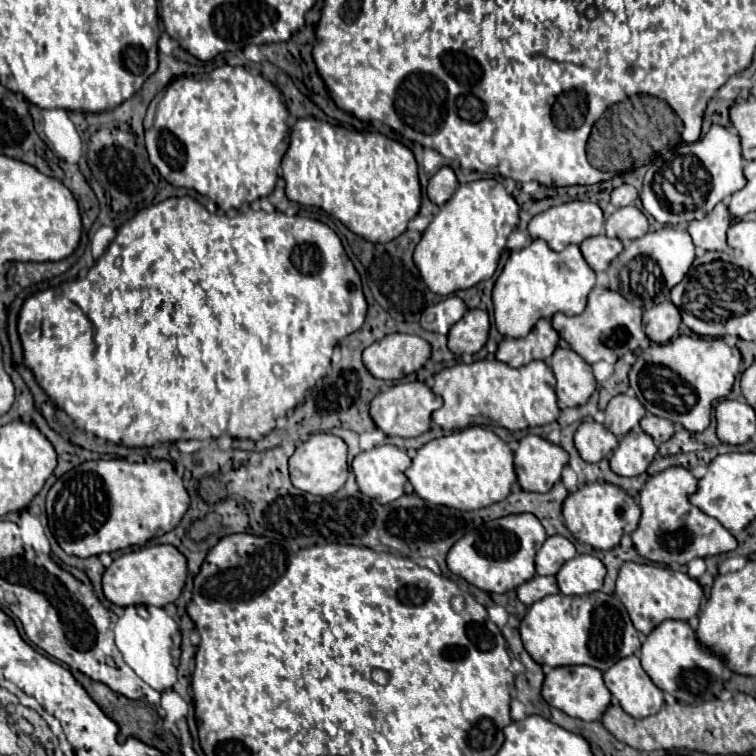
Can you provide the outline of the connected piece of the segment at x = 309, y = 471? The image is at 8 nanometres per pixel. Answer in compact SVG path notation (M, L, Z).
M319 433L321 437L313 435L305 443L301 443L295 453L289 459L289 471L291 471L291 481L297 489L303 489L311 495L321 495L327 497L331 493L337 493L347 477L349 477L349 465L347 465L347 445L343 439L329 435L329 433Z

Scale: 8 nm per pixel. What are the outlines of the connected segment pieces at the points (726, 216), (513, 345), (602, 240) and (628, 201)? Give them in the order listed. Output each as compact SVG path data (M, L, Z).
M719 203L707 217L689 223L689 235L695 243L695 259L701 259L707 251L727 251L727 229L731 221L733 217L727 205Z
M539 319L527 337L503 339L497 347L497 359L511 365L523 367L535 359L549 359L557 347L559 335L549 319Z
M605 235L589 237L579 247L581 247L581 253L583 253L587 265L595 273L603 273L611 265L611 261L623 251L623 243L619 239L609 239Z
M621 185L617 189L613 189L611 193L611 203L615 207L627 207L627 205L633 205L637 201L637 189L631 187L631 185Z

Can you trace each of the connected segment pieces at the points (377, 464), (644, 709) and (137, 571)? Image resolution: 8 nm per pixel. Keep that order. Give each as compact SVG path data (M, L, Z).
M381 445L363 451L353 459L353 473L359 489L379 501L391 503L405 493L405 469L411 465L409 455L395 445Z
M637 655L617 661L605 673L605 683L623 711L635 719L655 715L663 705L663 691L645 673Z
M151 545L141 547L135 551L129 551L115 559L109 569L103 573L103 593L105 597L119 605L155 605L165 607L167 603L175 601L181 595L181 589L187 579L187 559L183 553L179 553L173 545Z

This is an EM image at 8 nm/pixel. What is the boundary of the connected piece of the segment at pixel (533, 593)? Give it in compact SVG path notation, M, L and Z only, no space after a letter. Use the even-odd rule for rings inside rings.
M535 575L531 581L523 583L519 589L517 589L517 597L521 603L525 603L527 607L533 605L535 601L547 597L547 595L555 595L559 593L559 587L557 587L557 579L555 577L541 577L541 575Z

